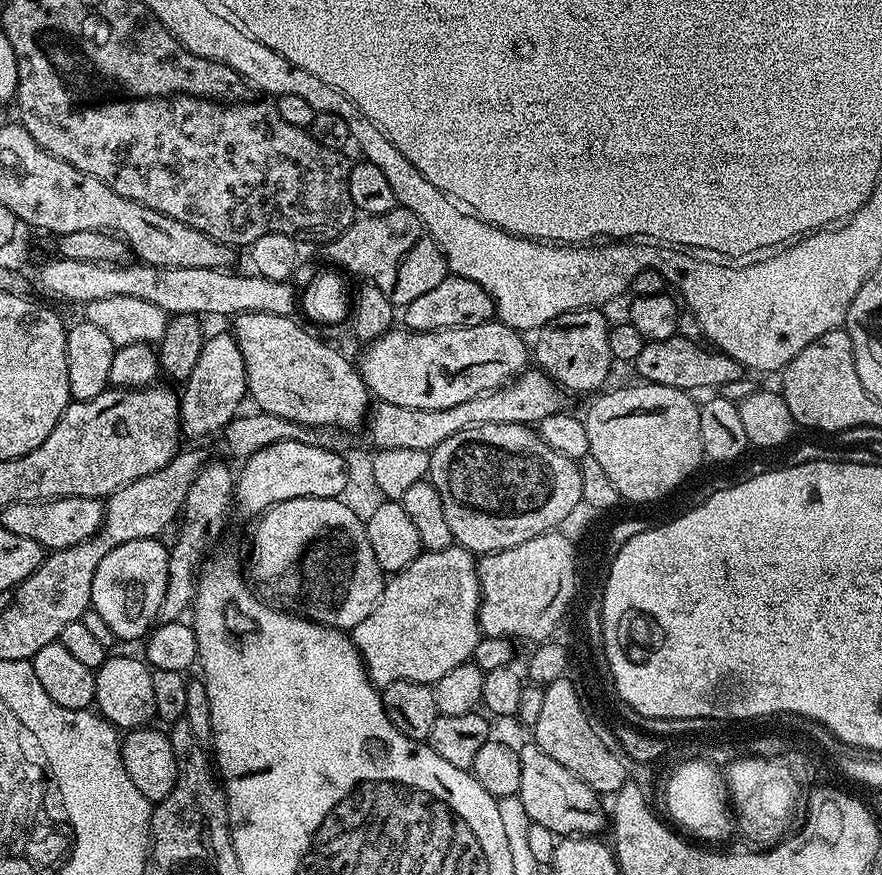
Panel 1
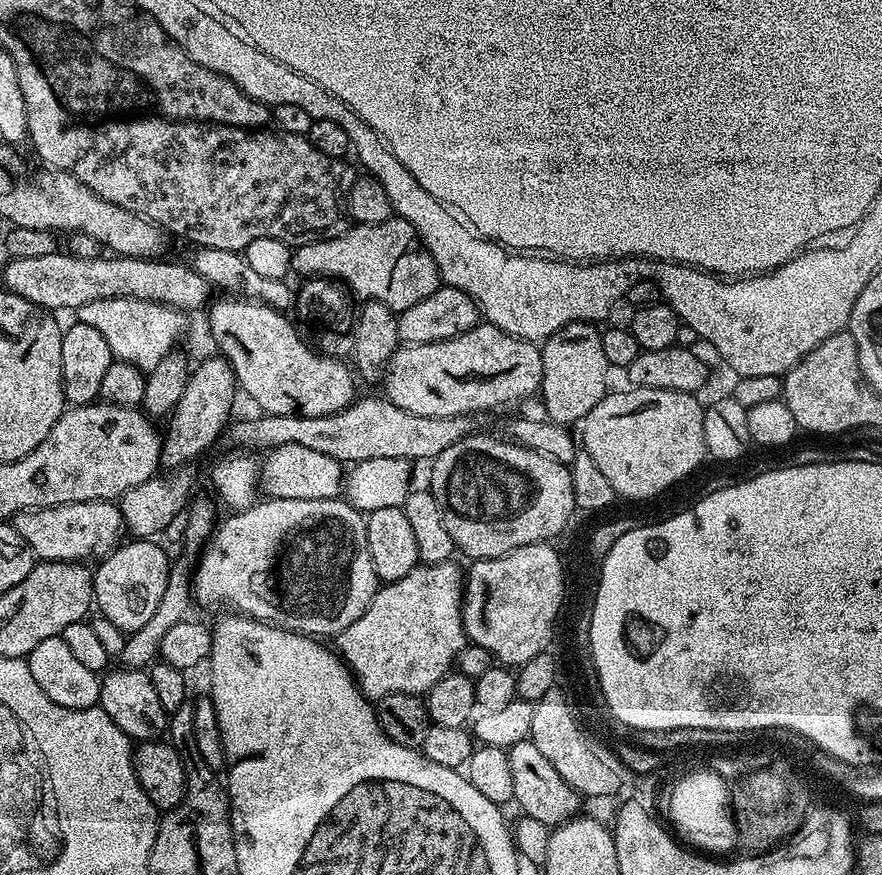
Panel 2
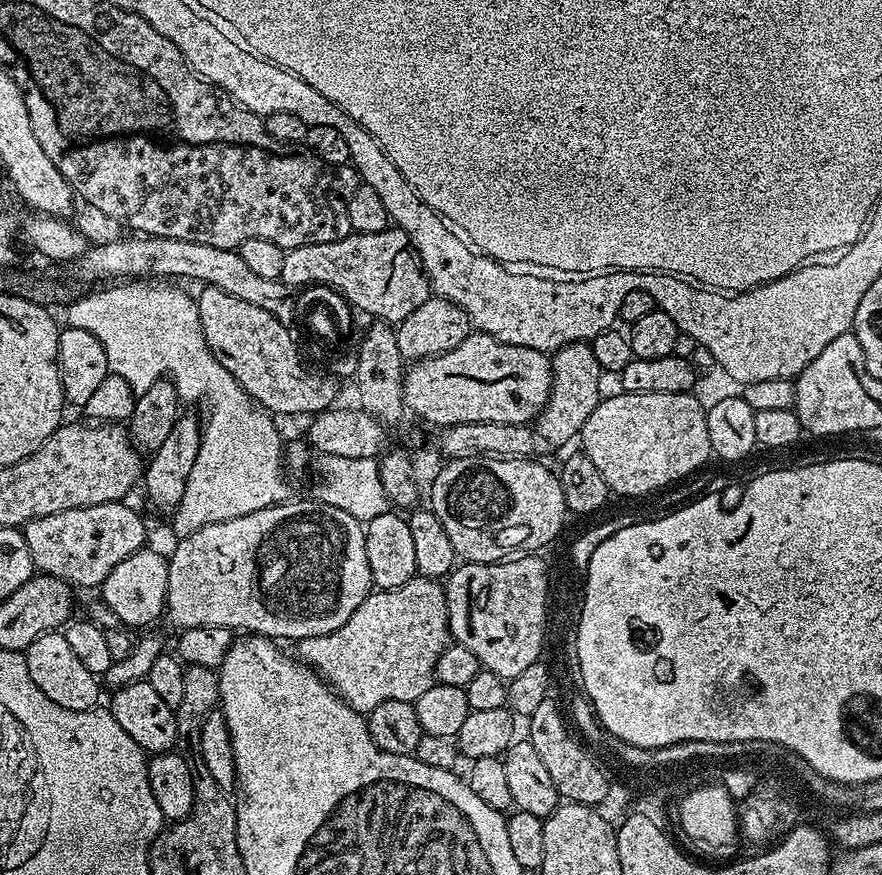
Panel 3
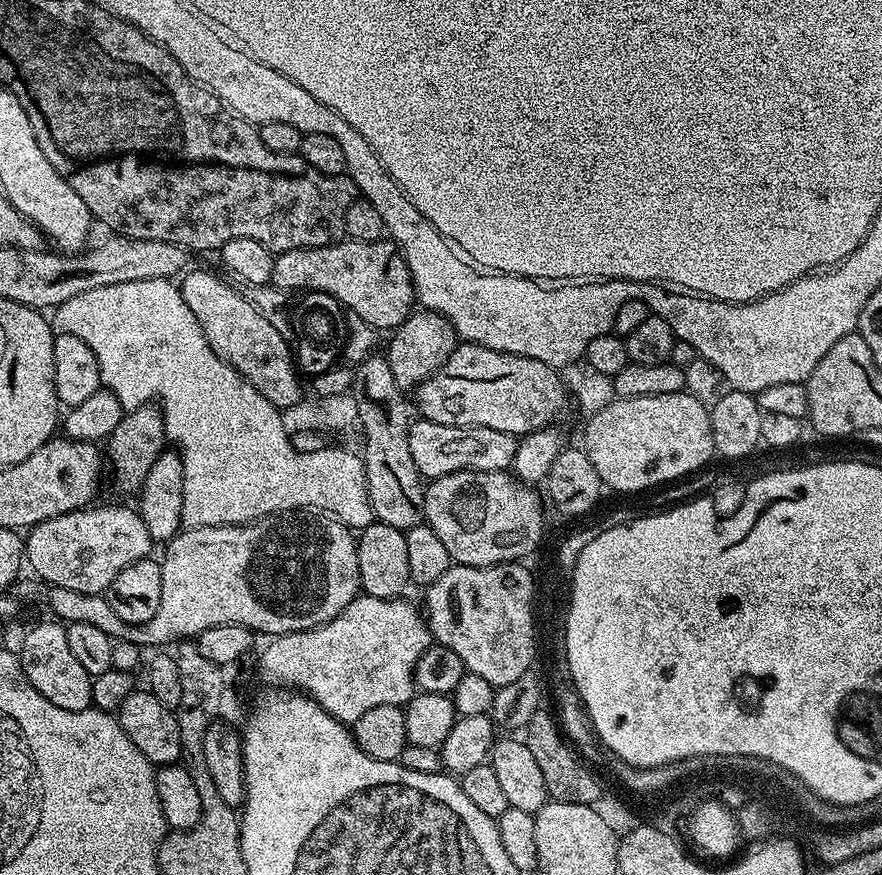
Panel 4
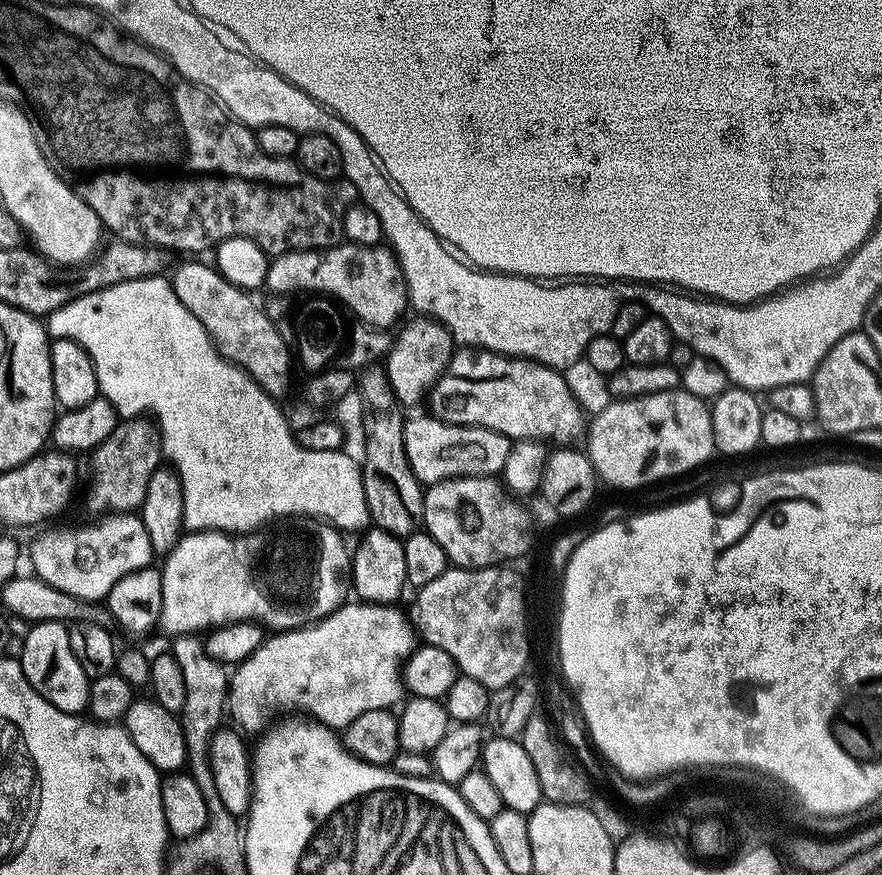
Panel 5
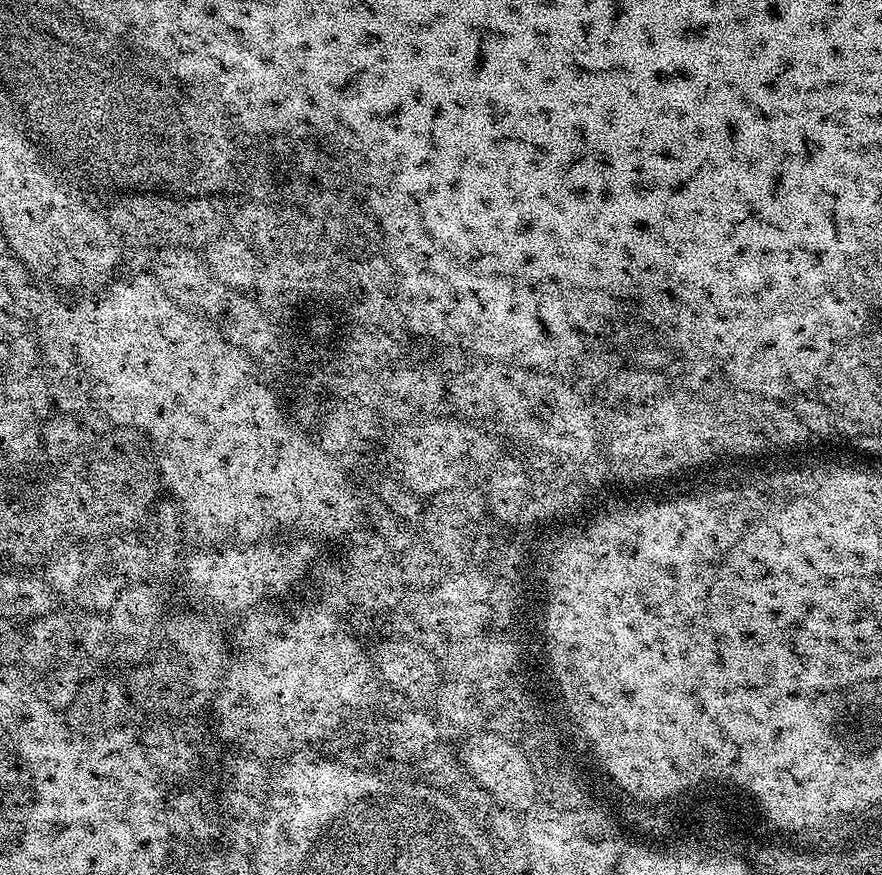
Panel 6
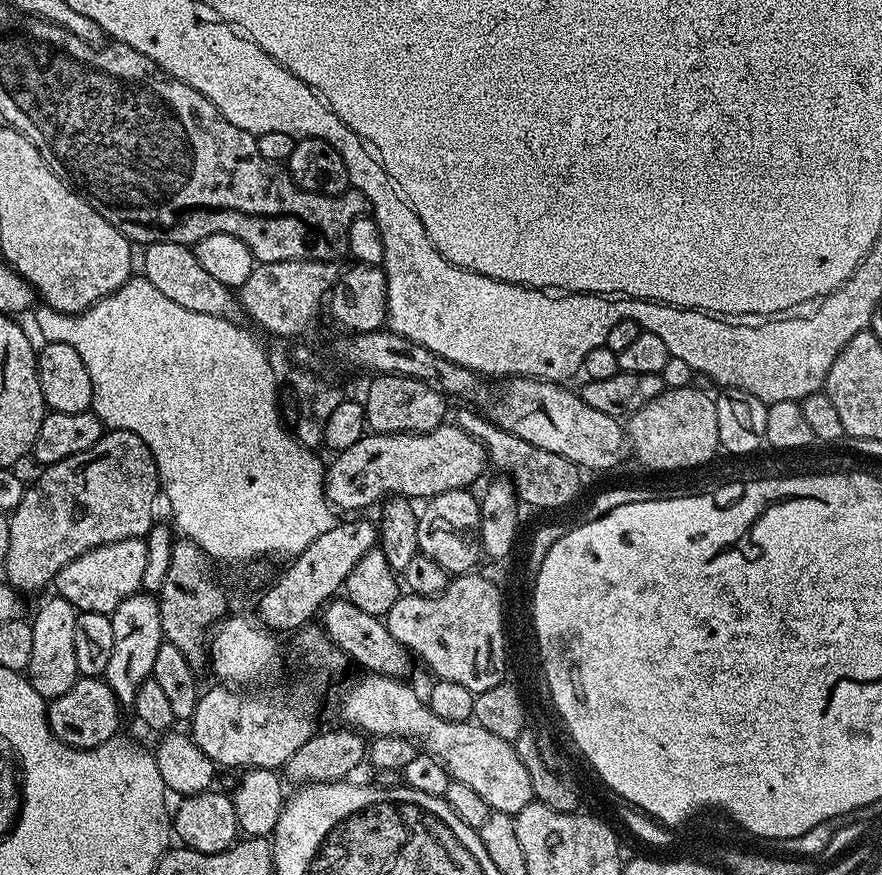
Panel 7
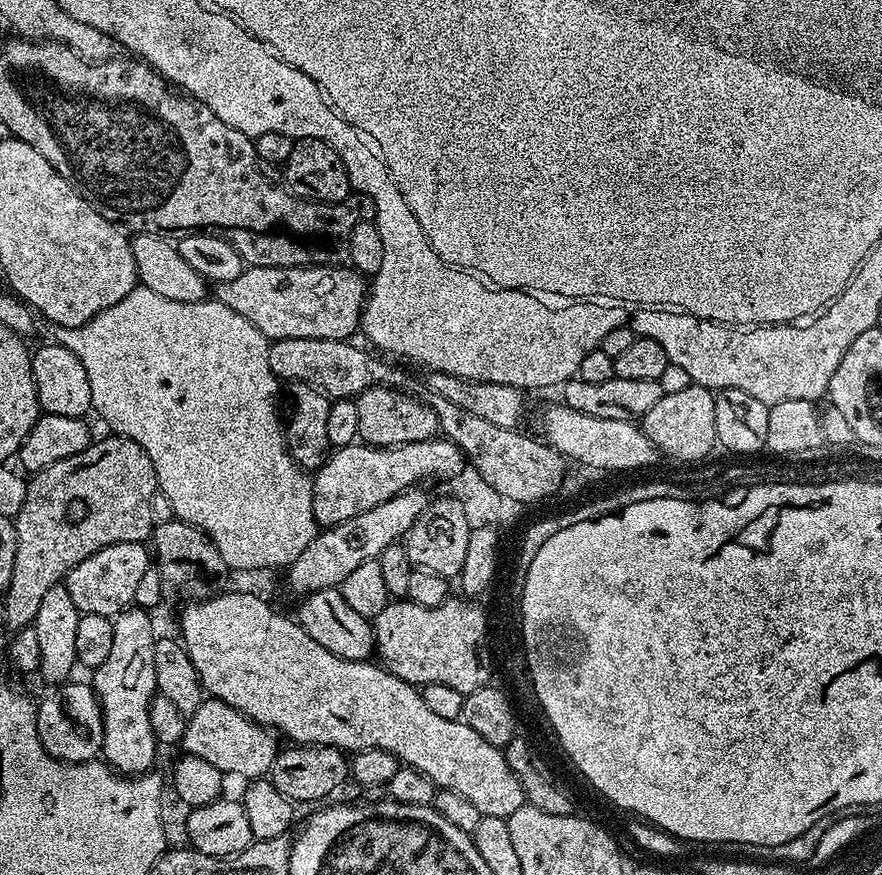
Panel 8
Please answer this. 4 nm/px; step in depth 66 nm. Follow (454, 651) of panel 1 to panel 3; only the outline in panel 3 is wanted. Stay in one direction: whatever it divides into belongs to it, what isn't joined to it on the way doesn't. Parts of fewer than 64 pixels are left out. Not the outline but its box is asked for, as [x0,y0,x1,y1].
[299,574,450,714]

